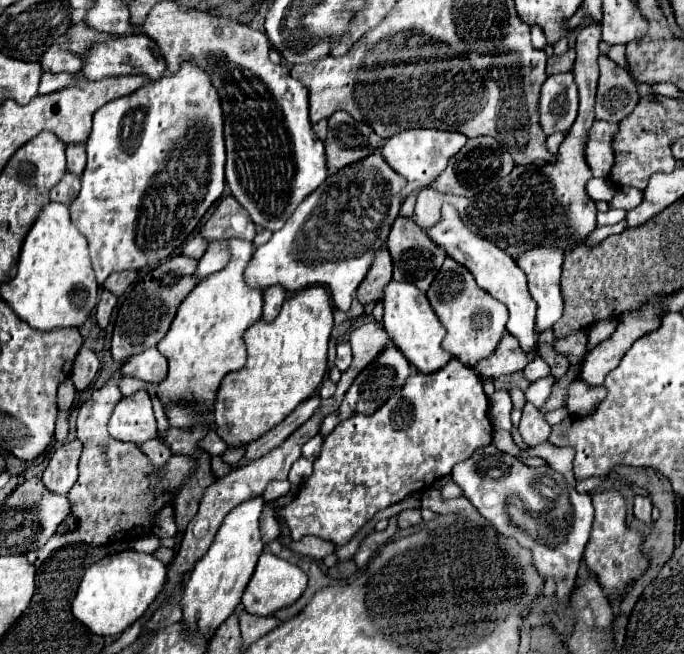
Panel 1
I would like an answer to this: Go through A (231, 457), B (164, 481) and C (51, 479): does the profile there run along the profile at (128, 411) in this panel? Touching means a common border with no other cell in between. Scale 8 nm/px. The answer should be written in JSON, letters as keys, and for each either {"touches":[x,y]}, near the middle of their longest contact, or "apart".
{"A":"apart","B":{"touches":[108,431]},"C":"apart"}

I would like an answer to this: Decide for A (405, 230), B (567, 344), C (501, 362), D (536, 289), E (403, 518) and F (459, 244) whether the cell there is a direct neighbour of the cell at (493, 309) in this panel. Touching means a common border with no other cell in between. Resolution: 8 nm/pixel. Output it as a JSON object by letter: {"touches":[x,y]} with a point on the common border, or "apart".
{"A":{"touches":[436,274]},"B":"apart","C":{"touches":[493,352]},"D":"apart","E":"apart","F":{"touches":[482,288]}}

